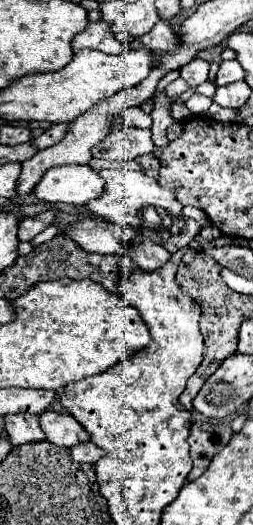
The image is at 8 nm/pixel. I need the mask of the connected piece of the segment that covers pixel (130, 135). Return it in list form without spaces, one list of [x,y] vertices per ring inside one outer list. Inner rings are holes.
[[[136,127],[110,131],[98,145],[92,147],[92,157],[126,163],[142,155],[152,155],[154,143],[150,135],[152,135],[150,129],[136,129]]]

